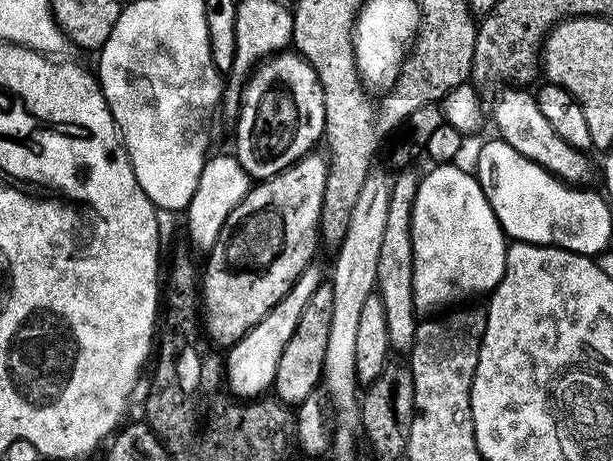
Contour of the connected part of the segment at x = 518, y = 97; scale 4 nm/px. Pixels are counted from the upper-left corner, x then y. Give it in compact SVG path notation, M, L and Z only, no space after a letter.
M512 86L504 89L494 106L494 124L497 135L506 144L509 144L524 156L530 162L535 162L538 166L543 166L548 173L553 174L555 178L561 178L567 184L582 184L586 177L590 174L590 162L586 159L587 155L583 151L572 148L560 136L556 136L556 128L552 128L552 124L548 124L548 116L544 116L544 112L540 112L537 97L527 89Z

